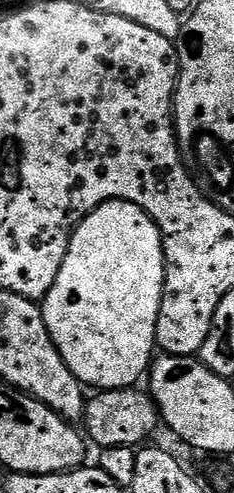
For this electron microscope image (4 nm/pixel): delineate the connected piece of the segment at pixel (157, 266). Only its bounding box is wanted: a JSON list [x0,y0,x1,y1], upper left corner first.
[41,199,166,391]

